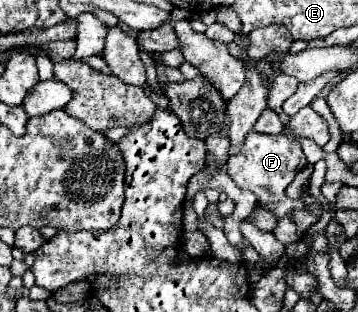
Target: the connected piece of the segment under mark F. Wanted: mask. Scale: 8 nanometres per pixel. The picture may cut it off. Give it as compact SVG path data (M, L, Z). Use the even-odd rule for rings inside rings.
M252 131L248 135L248 141L244 143L244 153L238 153L236 157L230 157L226 163L228 175L234 179L234 183L240 189L248 189L256 195L260 207L274 213L280 221L288 211L292 209L306 208L301 200L290 199L286 195L286 187L294 181L296 173L306 165L306 155L302 153L302 147L296 139L286 135L264 135Z

